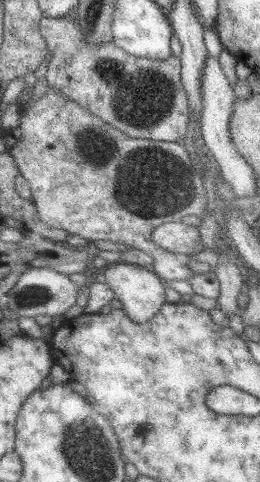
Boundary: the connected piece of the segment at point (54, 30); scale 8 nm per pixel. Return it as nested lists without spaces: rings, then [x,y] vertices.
[[[45,17],[40,22],[40,30],[47,42],[50,61],[45,74],[49,88],[55,88],[65,98],[69,98],[90,111],[104,123],[112,125],[131,138],[148,141],[181,142],[186,137],[191,122],[189,98],[181,81],[181,57],[170,55],[165,59],[151,59],[128,54],[113,40],[103,45],[87,45],[80,30],[77,17]]]

